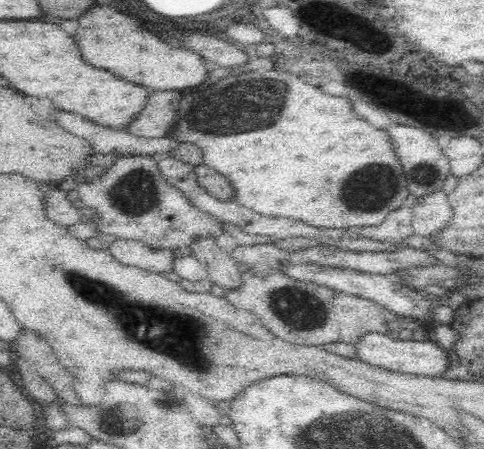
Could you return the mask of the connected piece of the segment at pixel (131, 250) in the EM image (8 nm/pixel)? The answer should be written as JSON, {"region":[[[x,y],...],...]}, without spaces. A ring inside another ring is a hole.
{"region":[[[115,240],[106,250],[122,266],[133,266],[146,272],[163,273],[171,270],[172,249],[154,250],[136,240]]]}

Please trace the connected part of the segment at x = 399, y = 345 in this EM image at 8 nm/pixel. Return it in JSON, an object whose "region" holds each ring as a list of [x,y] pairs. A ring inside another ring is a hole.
{"region":[[[368,333],[353,342],[357,360],[374,368],[398,374],[436,377],[447,367],[445,349],[437,343],[390,338],[382,333]]]}

